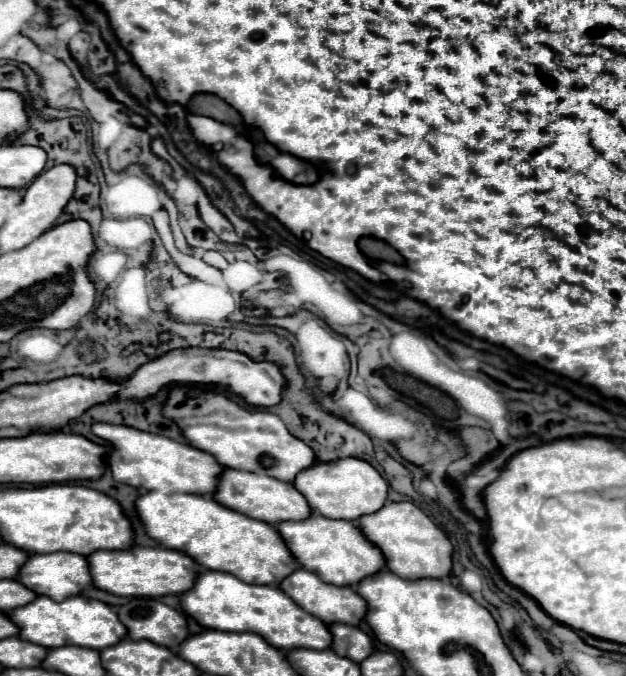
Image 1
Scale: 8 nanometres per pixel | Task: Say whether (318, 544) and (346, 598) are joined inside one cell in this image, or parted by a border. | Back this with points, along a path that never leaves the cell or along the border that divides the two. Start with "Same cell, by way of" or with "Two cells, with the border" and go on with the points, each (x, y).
Two cells, with the border (298, 566), (305, 568), (310, 572), (314, 572), (316, 576), (319, 576), (324, 582), (327, 582), (328, 584), (333, 584), (336, 586), (355, 587)

